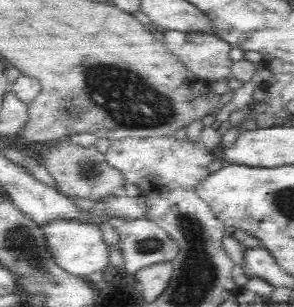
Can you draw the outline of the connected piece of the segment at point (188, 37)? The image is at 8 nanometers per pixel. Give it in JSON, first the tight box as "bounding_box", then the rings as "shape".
{"bounding_box":[162,30,232,82],"shape":[[[164,30],[162,34],[165,47],[176,54],[178,60],[198,79],[212,82],[230,78],[232,47],[217,34],[201,30]]]}

